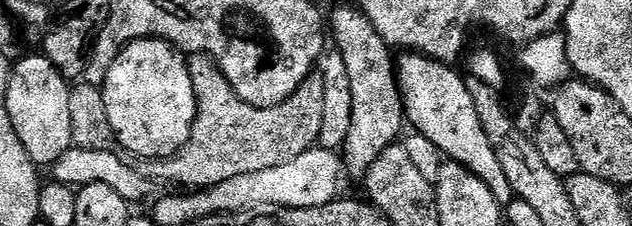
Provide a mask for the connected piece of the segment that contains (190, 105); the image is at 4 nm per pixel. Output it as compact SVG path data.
M152 38L133 40L117 55L115 62L107 70L107 78L100 85L100 90L103 94L103 106L107 110L107 122L111 122L111 130L115 130L117 140L130 157L156 160L176 156L189 140L197 117L195 86L191 82L188 59L169 41Z

